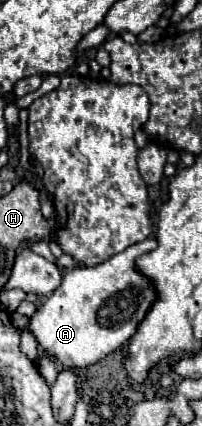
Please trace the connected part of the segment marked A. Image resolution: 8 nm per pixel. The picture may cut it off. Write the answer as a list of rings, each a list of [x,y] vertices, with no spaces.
[[[145,239],[109,257],[101,265],[69,269],[63,275],[63,283],[29,319],[27,329],[37,339],[41,349],[49,357],[55,357],[63,369],[83,369],[95,365],[127,343],[155,299],[149,281],[135,271],[135,259],[155,247],[155,239]]]

